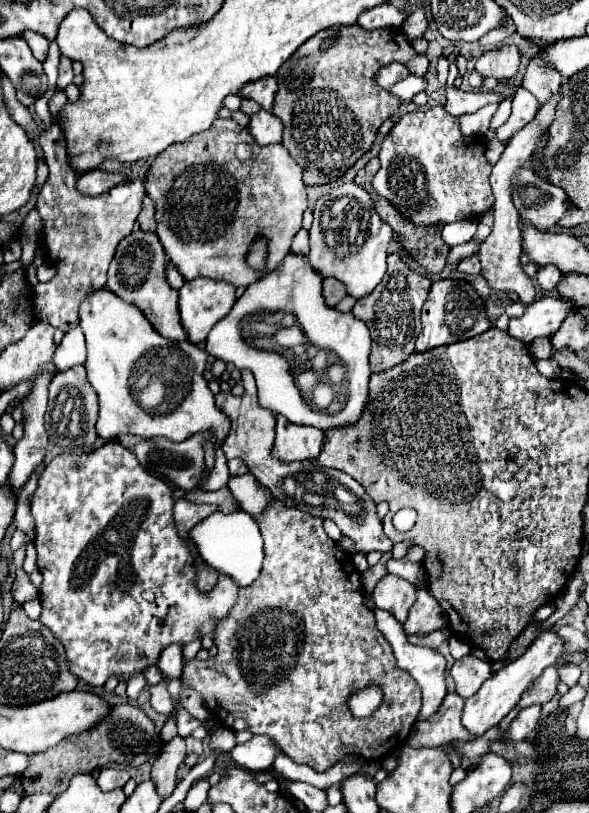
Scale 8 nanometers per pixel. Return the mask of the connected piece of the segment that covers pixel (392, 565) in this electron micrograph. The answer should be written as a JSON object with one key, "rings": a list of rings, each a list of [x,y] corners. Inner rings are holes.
{"rings":[[[406,558],[390,559],[390,561],[386,563],[386,571],[388,571],[388,573],[396,573],[396,575],[412,581],[412,583],[416,581],[416,575],[418,575],[418,571],[421,571],[421,569],[421,564],[417,565]]]}

